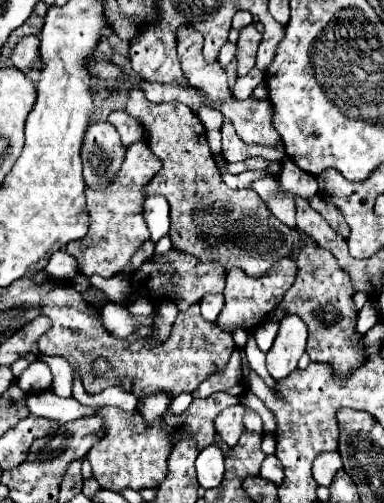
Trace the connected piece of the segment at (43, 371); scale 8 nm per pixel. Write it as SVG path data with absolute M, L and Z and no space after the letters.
M33 361L17 379L19 387L25 393L41 393L45 389L49 389L47 385L51 385L51 369L47 363L43 361Z

